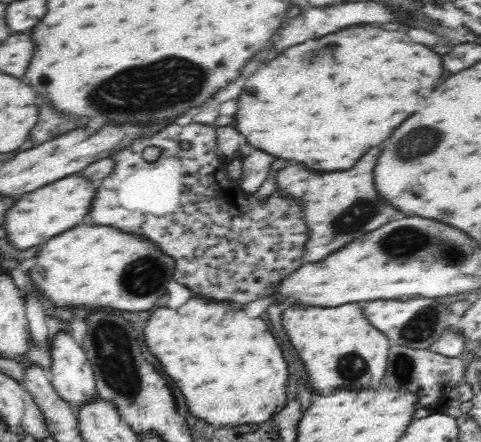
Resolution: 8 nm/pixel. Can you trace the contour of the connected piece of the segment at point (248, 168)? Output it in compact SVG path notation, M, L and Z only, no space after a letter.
M256 148L241 159L242 161L242 185L245 190L258 190L260 185L270 174L272 170L272 162L278 156L264 150L263 148Z

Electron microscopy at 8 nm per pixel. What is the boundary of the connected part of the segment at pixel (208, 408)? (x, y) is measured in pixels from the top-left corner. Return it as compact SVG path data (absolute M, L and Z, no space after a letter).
M193 293L188 302L182 306L159 307L154 310L147 322L146 342L150 346L149 350L152 350L152 354L156 355L156 358L160 358L162 366L166 366L166 374L170 374L174 378L176 386L182 390L182 394L186 398L186 403L190 406L190 412L194 416L200 416L200 418L204 418L204 420L208 420L208 423L211 422L214 425L231 424L234 426L246 424L246 422L266 422L289 404L288 386L291 385L292 377L290 378L290 370L288 370L288 360L284 358L280 342L276 340L276 336L268 328L268 324L270 323L258 314L257 318L249 318L248 314L242 308L234 308L232 302L231 298L219 298L218 295Z

